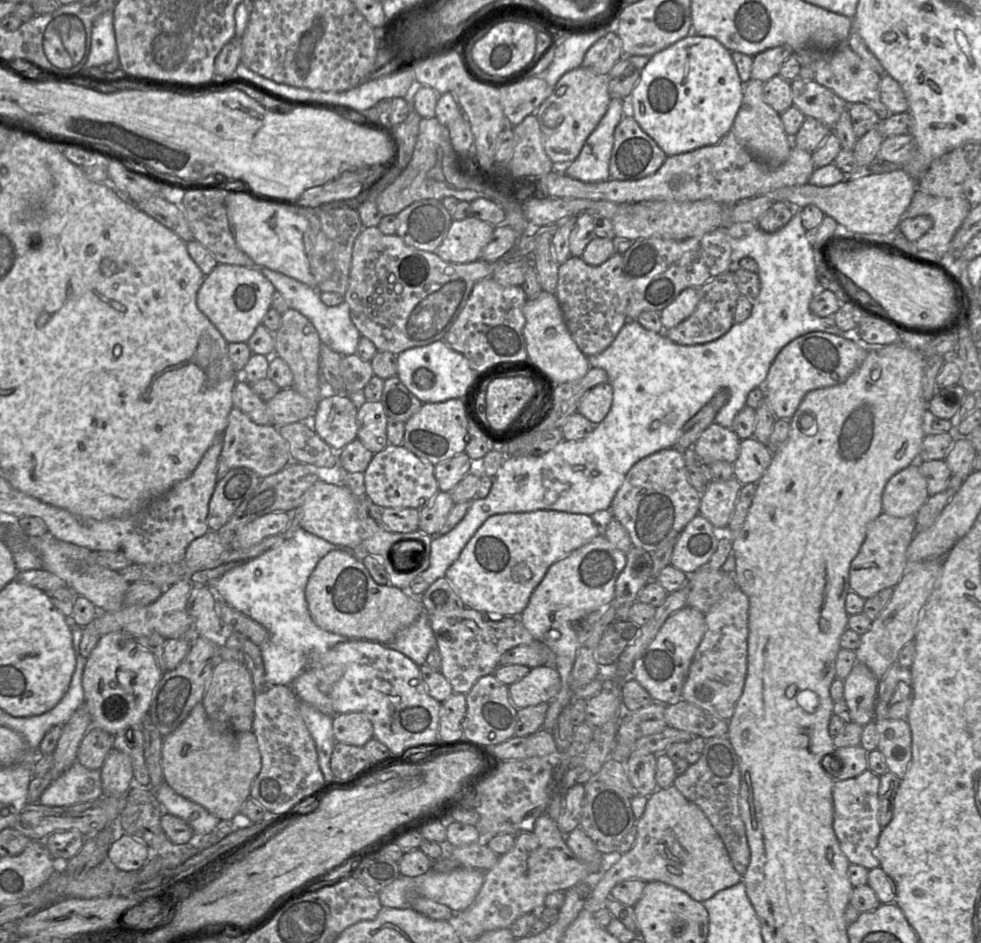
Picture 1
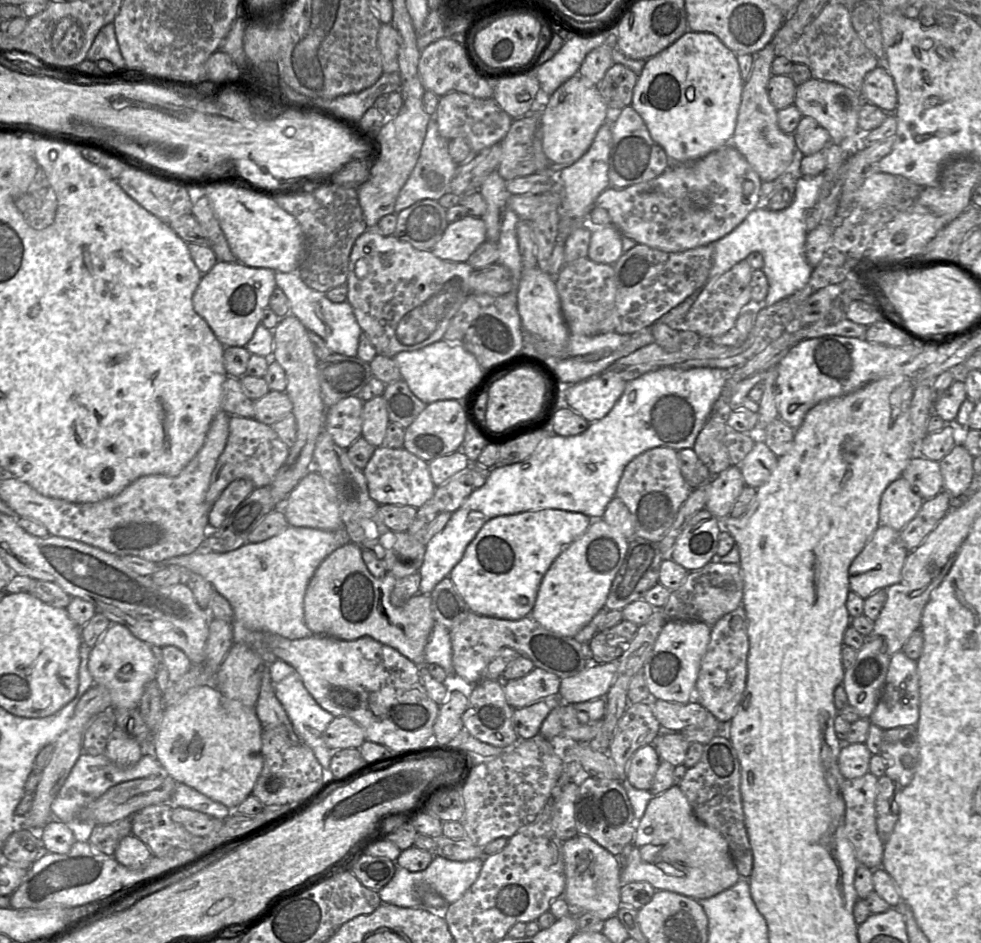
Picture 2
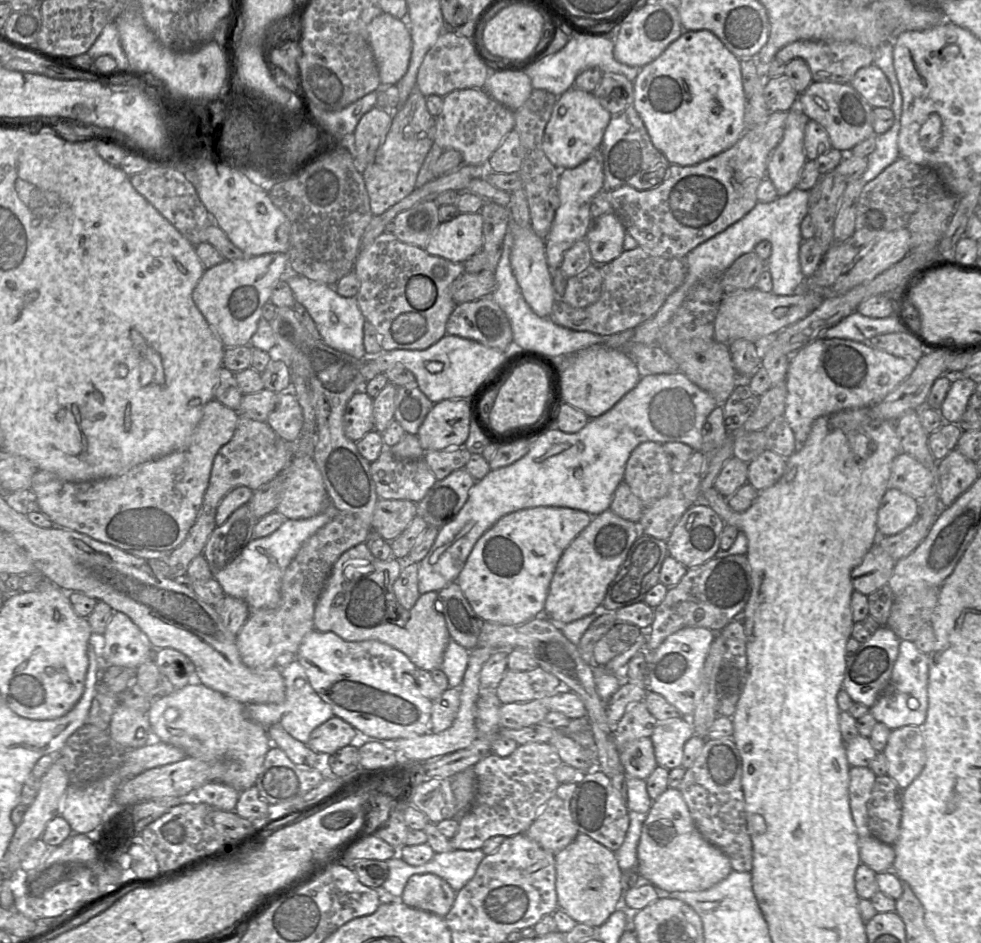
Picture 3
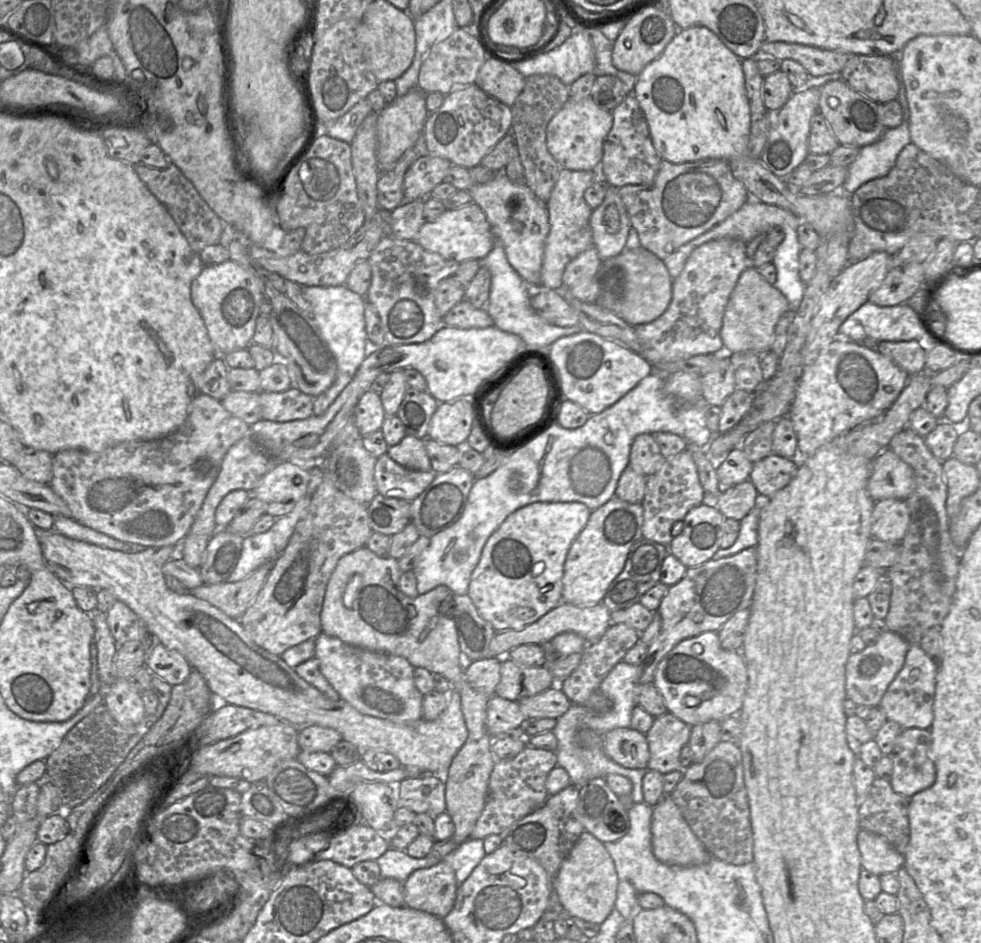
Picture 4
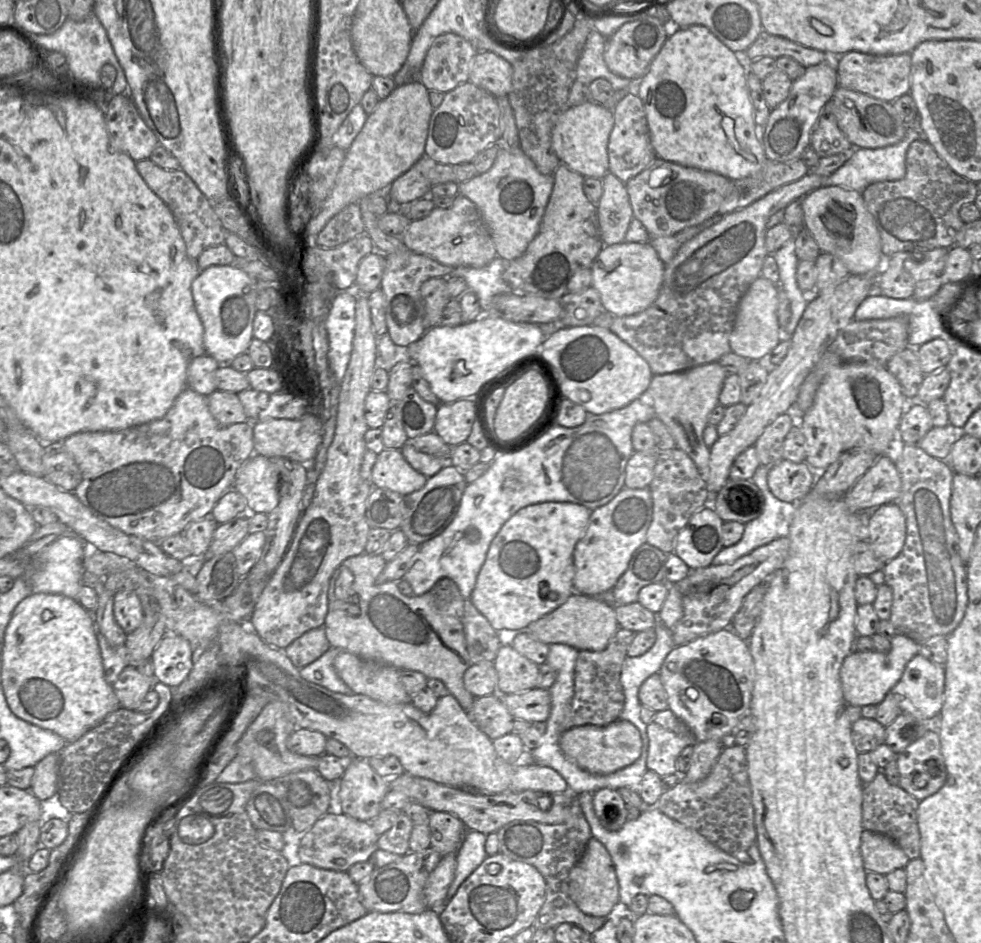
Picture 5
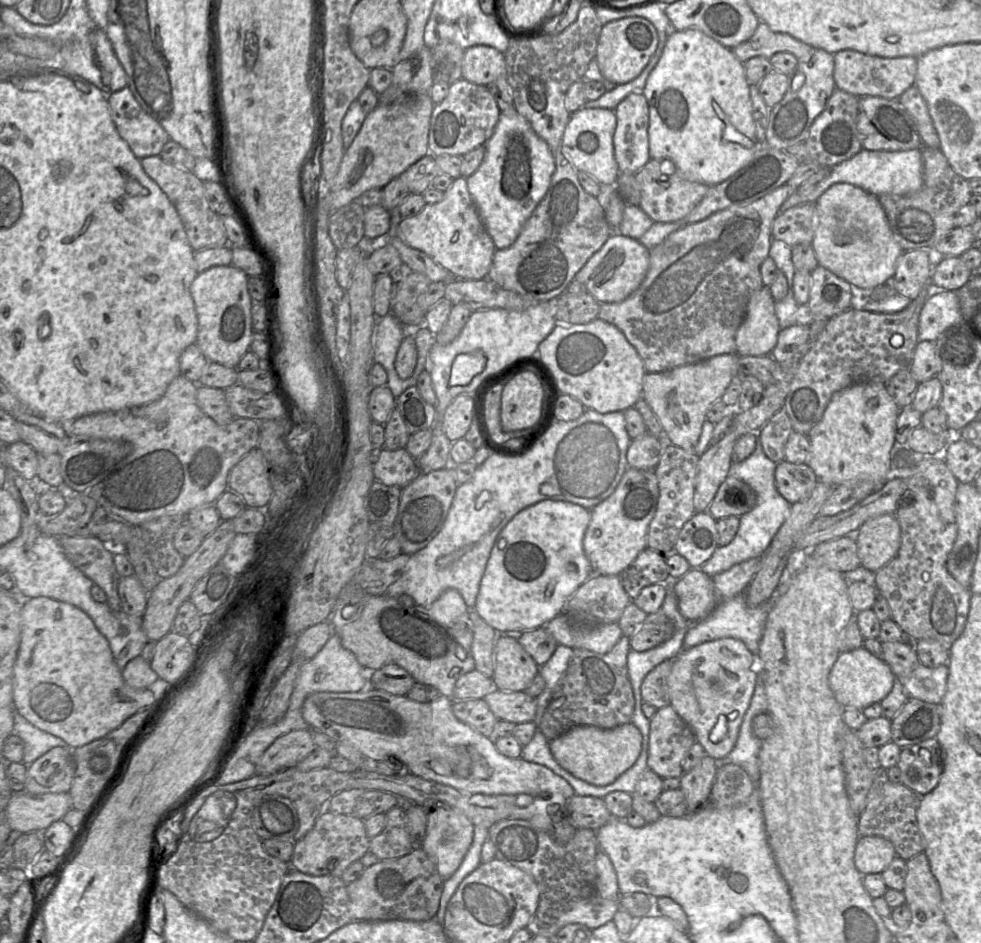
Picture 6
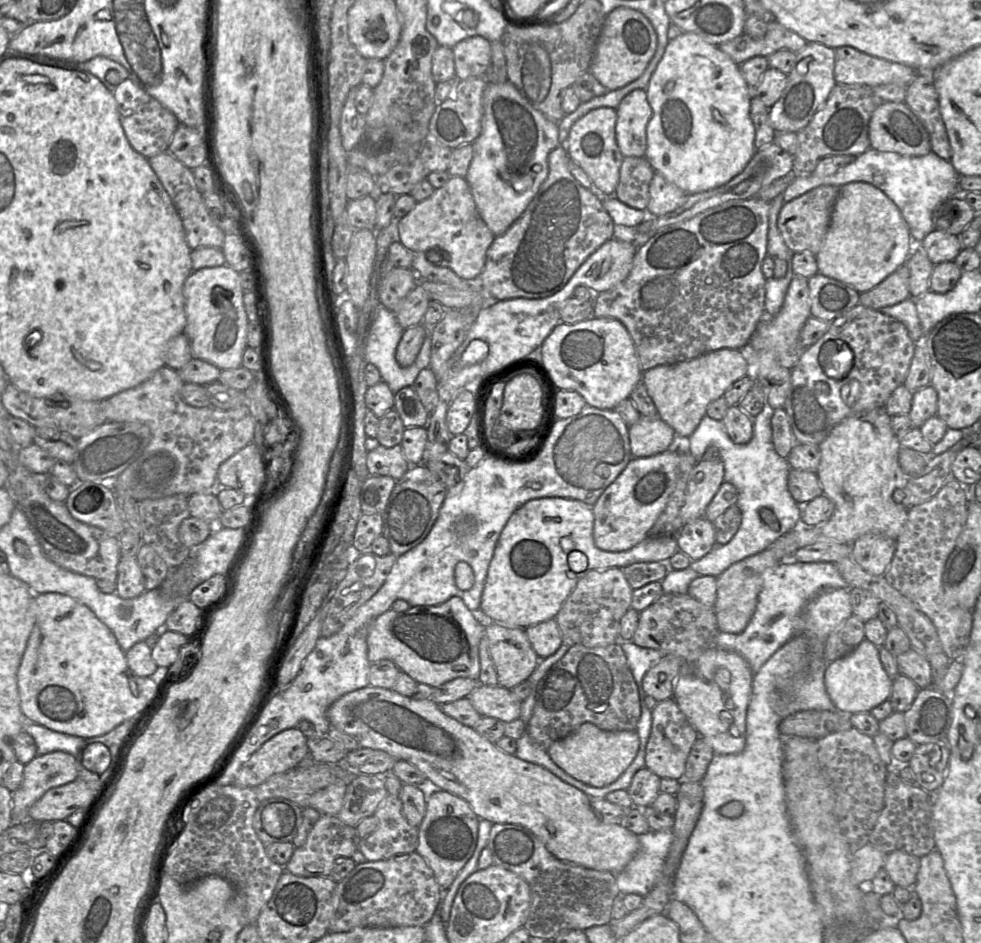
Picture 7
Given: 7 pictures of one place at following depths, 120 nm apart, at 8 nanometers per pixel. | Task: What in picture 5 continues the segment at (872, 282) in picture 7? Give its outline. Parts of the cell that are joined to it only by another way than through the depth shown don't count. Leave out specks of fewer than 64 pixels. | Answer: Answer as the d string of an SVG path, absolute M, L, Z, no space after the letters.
M823 186L800 199L804 227L809 230L821 252L840 259L851 275L879 274L884 264L881 237L862 193L840 186Z

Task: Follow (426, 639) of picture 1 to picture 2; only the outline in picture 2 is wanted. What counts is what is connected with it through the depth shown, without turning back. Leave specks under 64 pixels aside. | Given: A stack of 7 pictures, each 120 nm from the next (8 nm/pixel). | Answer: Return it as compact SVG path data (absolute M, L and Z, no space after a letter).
M435 623L425 647L424 656L425 665L439 665L450 679L450 676L453 675L451 639L449 630L441 624Z

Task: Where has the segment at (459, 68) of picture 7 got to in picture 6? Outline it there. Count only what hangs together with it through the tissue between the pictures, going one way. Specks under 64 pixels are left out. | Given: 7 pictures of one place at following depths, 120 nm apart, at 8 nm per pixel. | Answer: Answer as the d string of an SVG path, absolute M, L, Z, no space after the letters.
M475 45L464 50L463 79L488 86L501 75L506 75L504 53L487 45Z

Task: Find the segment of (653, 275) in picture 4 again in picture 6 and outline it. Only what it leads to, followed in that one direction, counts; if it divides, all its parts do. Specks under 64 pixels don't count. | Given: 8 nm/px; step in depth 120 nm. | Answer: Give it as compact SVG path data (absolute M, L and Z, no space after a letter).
M619 233L611 235L604 245L590 257L575 280L587 288L598 303L619 303L635 292L643 282L650 265L649 250L637 239Z

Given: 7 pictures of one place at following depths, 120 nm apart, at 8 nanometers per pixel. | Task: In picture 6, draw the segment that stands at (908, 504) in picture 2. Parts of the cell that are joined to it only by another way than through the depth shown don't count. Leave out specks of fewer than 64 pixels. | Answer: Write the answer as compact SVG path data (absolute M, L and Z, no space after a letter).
M882 514L865 521L855 532L860 566L877 572L898 552L900 525L894 514Z

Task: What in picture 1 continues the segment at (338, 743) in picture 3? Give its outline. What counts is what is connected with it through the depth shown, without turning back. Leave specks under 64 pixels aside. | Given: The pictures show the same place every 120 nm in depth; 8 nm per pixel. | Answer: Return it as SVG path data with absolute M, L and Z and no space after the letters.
M361 712L336 714L333 733L336 742L363 747L374 737L371 721Z

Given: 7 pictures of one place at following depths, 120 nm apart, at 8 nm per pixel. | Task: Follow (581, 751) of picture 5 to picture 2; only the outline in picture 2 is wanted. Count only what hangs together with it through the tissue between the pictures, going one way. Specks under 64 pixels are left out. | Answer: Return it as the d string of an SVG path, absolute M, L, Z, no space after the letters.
M652 744L637 749L632 755L626 773L627 783L640 790L651 790L661 759Z

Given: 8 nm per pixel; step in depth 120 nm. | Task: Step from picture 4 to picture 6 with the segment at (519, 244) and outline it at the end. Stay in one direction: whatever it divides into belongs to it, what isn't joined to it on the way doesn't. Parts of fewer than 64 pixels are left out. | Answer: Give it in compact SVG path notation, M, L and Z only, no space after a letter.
M515 108L500 112L492 136L482 146L485 147L485 157L477 171L466 179L467 188L495 247L506 249L516 241L526 221L546 195L555 172L555 158L548 144L534 132L529 122Z

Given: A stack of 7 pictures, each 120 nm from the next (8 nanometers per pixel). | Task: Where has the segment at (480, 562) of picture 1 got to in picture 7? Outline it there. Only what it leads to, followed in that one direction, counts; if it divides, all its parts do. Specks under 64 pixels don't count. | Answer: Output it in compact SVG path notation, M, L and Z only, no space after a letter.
M544 497L523 504L499 536L479 609L501 626L527 628L555 619L577 582L589 571L669 560L678 551L676 536L649 535L629 550L604 551L594 543L593 526L592 506L578 500Z

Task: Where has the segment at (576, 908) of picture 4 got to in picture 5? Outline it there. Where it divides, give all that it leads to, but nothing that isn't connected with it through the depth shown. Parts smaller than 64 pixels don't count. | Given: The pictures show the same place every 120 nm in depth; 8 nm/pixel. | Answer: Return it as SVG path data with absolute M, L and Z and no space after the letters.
M593 836L569 872L568 891L572 901L587 915L607 918L619 913L619 885L613 861L605 846Z

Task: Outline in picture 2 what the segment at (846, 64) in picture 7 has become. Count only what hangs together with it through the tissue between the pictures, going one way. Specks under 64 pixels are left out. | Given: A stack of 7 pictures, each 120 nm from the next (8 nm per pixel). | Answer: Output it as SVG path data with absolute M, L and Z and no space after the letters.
M884 64L870 71L864 78L860 96L887 114L894 114L898 105L894 80Z

